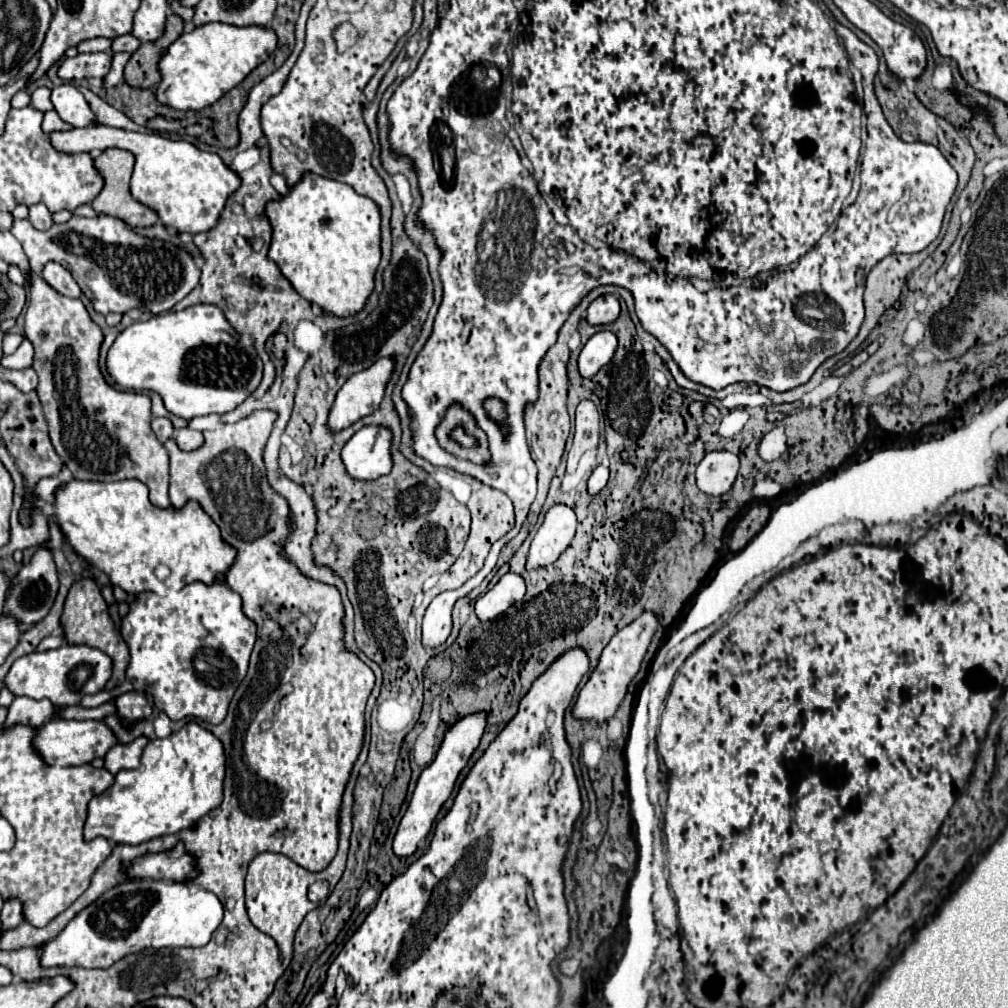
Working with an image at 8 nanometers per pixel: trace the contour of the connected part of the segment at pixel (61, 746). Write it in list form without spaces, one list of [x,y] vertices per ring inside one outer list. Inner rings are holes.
[[[52,719],[42,723],[34,735],[34,749],[48,765],[84,765],[96,757],[104,757],[112,745],[116,745],[116,737],[102,721]]]

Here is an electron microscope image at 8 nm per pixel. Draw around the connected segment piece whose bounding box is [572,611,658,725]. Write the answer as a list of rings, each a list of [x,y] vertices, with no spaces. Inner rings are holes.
[[[646,611],[642,613],[634,623],[630,623],[628,627],[620,629],[612,639],[610,643],[604,647],[602,655],[600,655],[600,661],[596,665],[596,669],[592,671],[588,683],[580,689],[578,693],[578,699],[576,699],[576,705],[572,707],[572,717],[574,719],[580,719],[580,721],[590,721],[590,723],[606,723],[618,709],[620,701],[624,699],[626,695],[626,689],[628,689],[628,683],[632,681],[632,677],[638,673],[640,669],[640,663],[642,663],[642,657],[646,655],[646,649],[650,645],[650,639],[654,635],[658,627],[658,619],[654,613]]]

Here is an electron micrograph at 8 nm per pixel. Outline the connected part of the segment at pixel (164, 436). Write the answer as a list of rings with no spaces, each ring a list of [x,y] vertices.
[[[152,419],[152,431],[156,433],[158,441],[164,443],[164,441],[168,441],[172,437],[174,427],[172,427],[170,419]]]

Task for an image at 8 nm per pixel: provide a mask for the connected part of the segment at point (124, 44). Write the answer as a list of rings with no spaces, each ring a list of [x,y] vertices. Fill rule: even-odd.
[[[126,33],[126,35],[120,35],[120,37],[116,37],[116,39],[112,41],[112,51],[114,51],[114,53],[118,53],[118,51],[134,53],[134,51],[138,49],[138,45],[140,45],[140,41],[138,41],[134,35]]]

